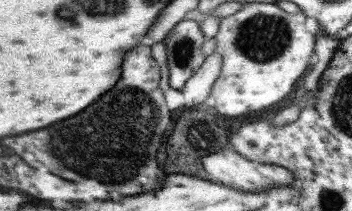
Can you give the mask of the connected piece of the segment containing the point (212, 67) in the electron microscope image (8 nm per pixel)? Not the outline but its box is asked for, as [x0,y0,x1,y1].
[181,52,222,107]

